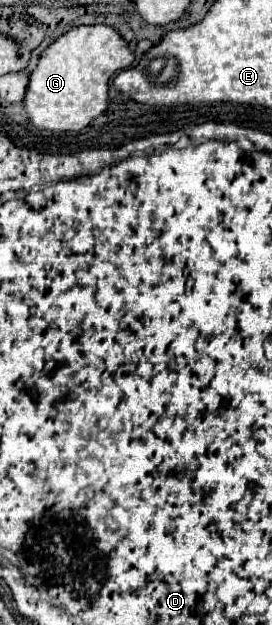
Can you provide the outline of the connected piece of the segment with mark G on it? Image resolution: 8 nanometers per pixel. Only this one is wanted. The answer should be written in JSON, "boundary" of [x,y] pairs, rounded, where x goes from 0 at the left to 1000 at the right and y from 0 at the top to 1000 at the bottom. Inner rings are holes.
{"boundary":[[[305,40],[268,43],[232,59],[217,59],[202,69],[180,72],[180,78],[143,91],[136,110],[114,117],[99,155],[85,162],[99,184],[114,197],[136,206],[173,210],[298,210],[313,206],[349,187],[393,178],[401,168],[401,130],[430,114],[467,110],[489,101],[496,88],[474,78],[467,66],[408,43],[393,40]]]}

